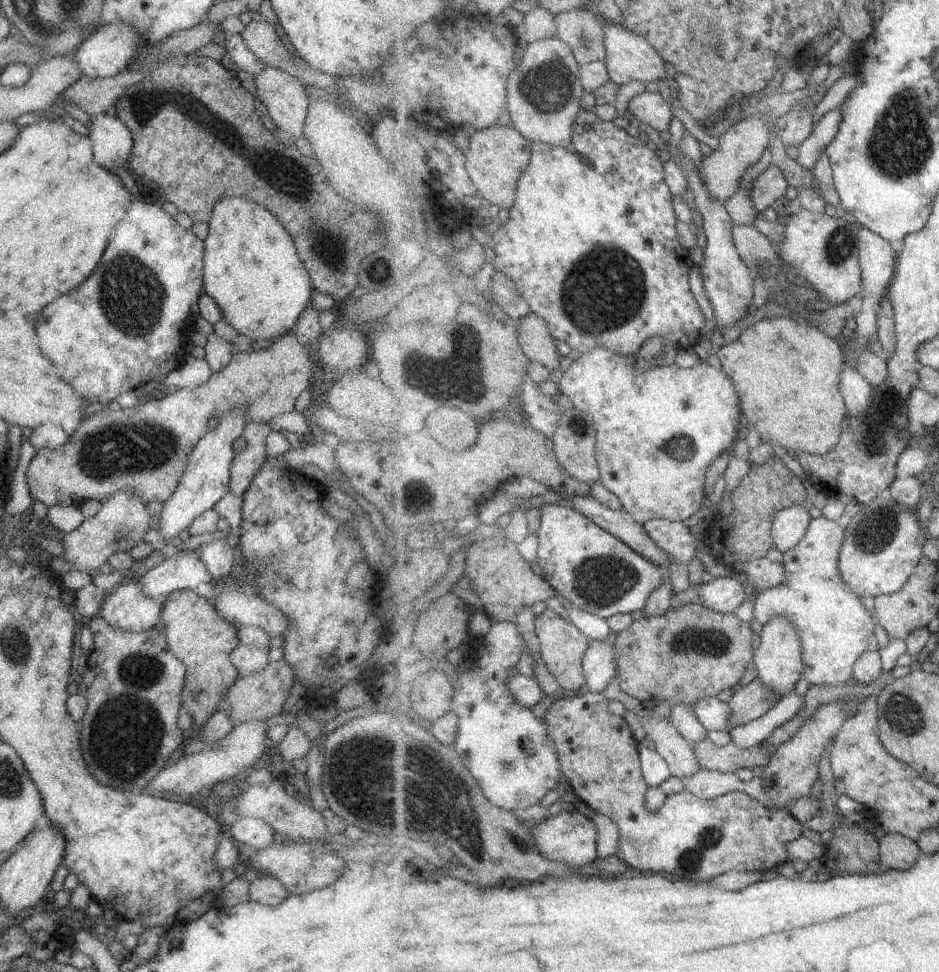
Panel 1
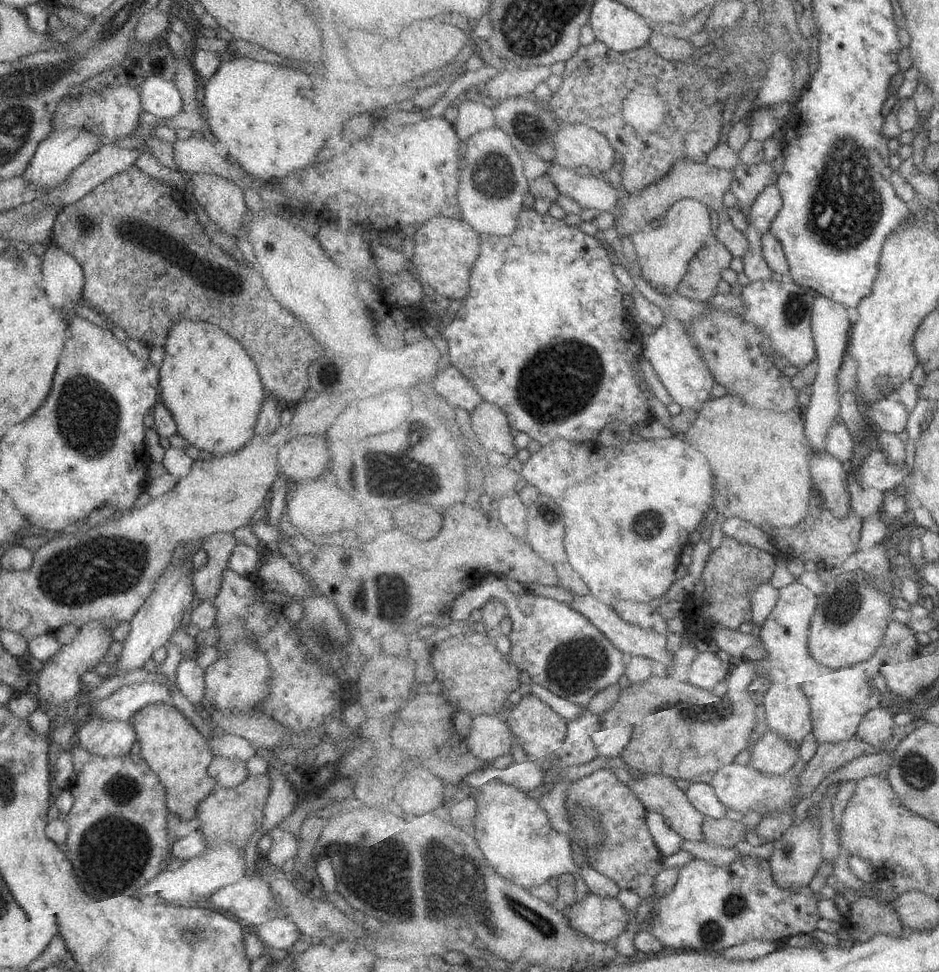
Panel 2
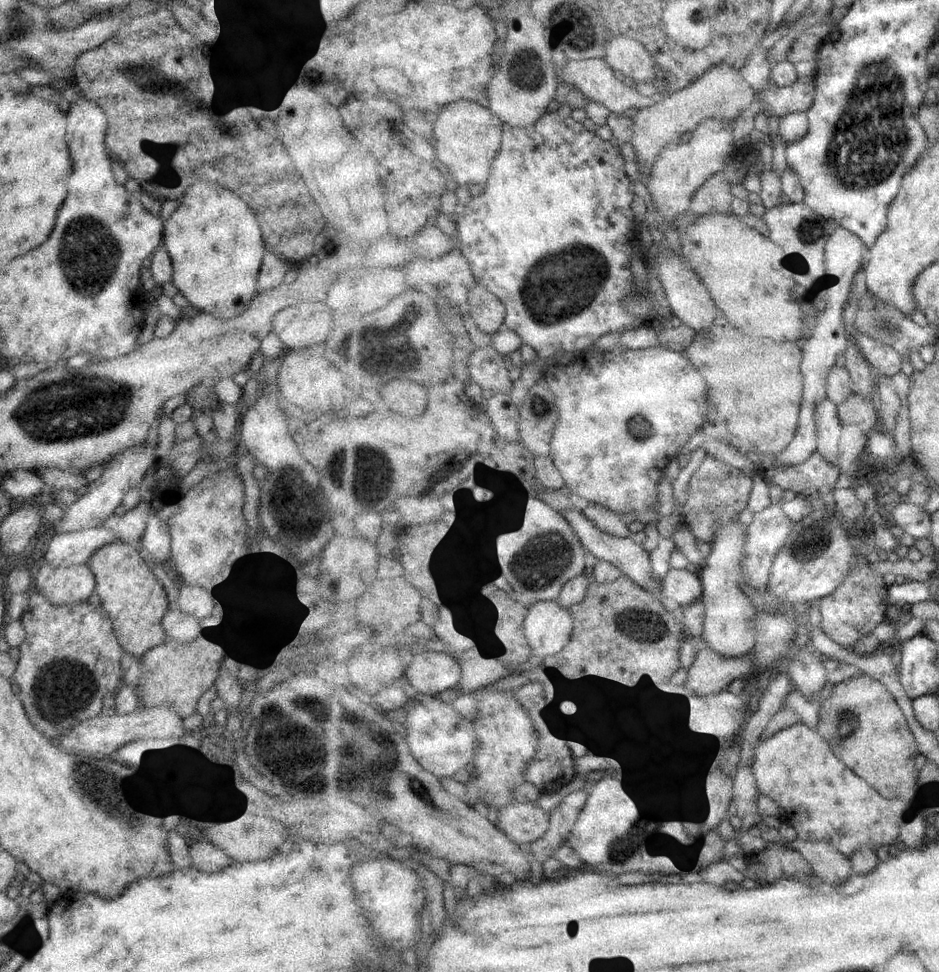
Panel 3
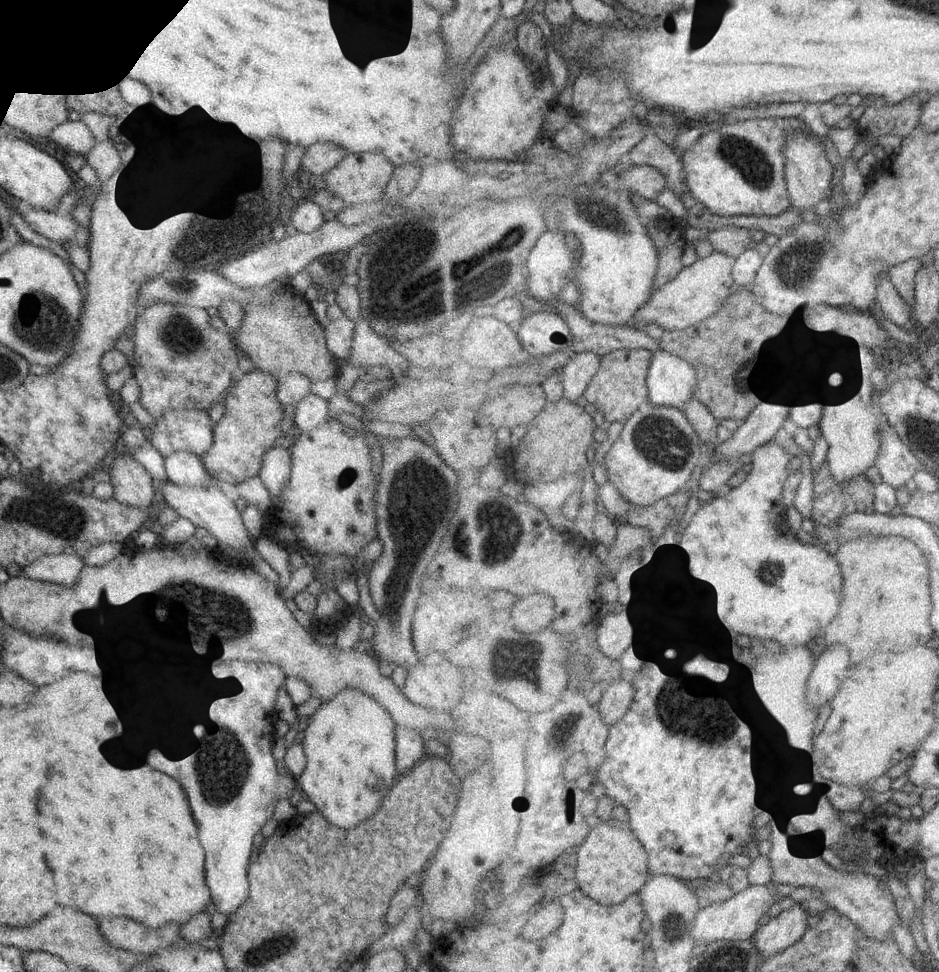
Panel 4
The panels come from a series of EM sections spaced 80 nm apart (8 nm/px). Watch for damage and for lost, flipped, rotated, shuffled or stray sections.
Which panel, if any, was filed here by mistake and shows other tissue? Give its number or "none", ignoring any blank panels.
none

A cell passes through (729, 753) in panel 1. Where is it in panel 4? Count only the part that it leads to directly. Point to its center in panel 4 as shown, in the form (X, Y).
(733, 239)

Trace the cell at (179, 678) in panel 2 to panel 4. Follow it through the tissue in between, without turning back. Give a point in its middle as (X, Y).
(275, 468)

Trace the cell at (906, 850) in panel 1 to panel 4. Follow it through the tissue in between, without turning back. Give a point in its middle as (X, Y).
(938, 112)

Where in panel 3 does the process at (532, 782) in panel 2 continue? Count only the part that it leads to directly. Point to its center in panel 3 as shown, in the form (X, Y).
(430, 672)

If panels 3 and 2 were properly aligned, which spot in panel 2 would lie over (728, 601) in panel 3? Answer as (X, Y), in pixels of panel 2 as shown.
(764, 680)

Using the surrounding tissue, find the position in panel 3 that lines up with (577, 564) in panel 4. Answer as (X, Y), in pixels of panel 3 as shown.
(451, 441)

